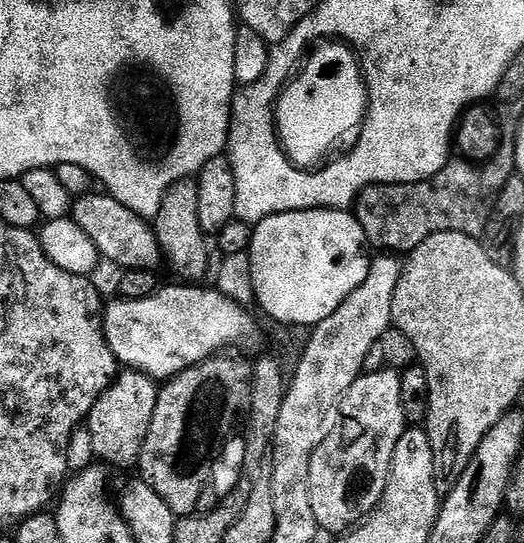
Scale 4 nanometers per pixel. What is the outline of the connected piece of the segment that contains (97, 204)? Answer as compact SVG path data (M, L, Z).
M93 192L75 199L70 217L86 236L90 236L105 263L113 262L124 270L150 270L161 265L162 255L155 229L140 215L114 200L111 194Z

